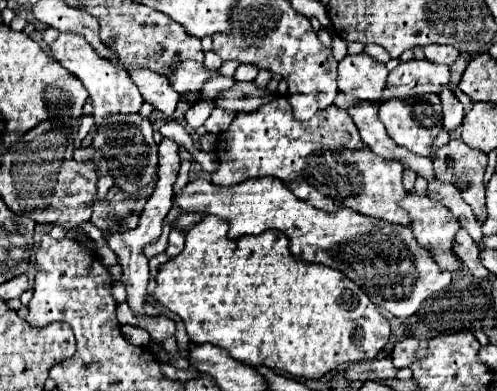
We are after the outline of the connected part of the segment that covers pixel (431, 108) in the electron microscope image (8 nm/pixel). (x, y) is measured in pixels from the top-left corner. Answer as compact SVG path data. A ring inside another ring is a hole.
M390 96L380 104L378 110L380 120L386 126L388 136L402 148L418 154L418 156L430 156L432 154L432 142L442 130L442 110L436 96L420 96L420 98L396 98Z

